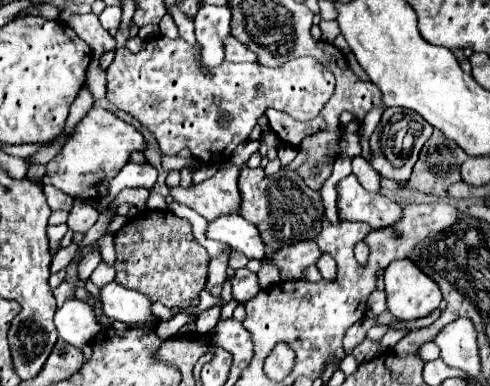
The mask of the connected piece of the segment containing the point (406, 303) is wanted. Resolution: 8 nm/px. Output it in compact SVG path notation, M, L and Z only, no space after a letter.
M395 260L385 270L387 310L397 320L417 320L429 316L441 304L439 286L423 276L411 260Z

